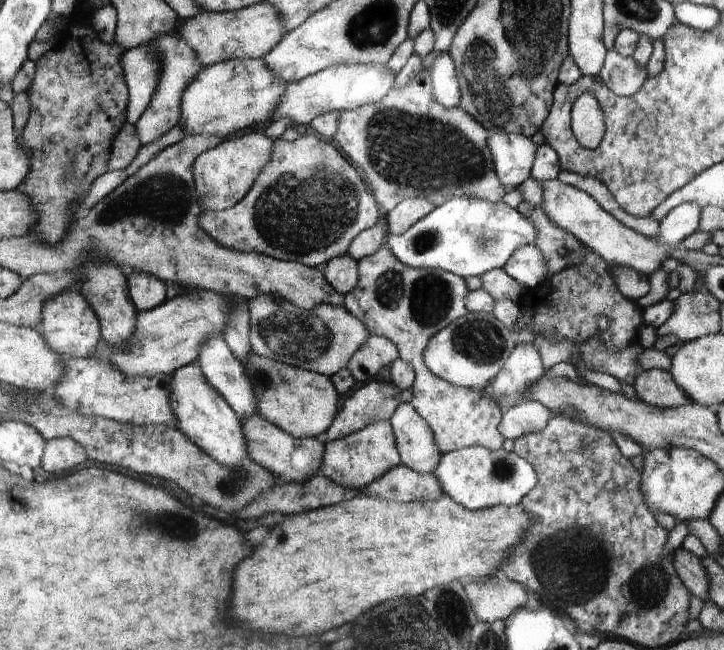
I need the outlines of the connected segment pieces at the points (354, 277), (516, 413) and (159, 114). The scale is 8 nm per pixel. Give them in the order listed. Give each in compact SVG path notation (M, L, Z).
M354 255L333 258L324 265L326 280L346 295L358 284L358 263Z
M526 400L507 409L505 420L501 421L499 428L506 438L516 440L527 434L546 430L551 420L552 415L545 406Z
M176 32L172 35L162 34L162 36L158 36L156 42L146 44L146 46L152 46L156 50L162 68L160 68L160 80L158 80L154 98L150 100L148 108L142 112L142 116L139 116L138 122L135 123L140 142L144 146L152 144L180 122L180 102L182 102L184 88L188 88L186 84L190 84L196 78L196 74L205 68L200 64L196 52L182 38L179 38Z

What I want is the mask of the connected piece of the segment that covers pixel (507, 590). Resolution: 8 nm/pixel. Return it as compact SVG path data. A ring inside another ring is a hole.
M502 570L486 582L470 582L465 586L477 620L480 622L505 621L514 610L524 608L528 591L522 584L510 580Z

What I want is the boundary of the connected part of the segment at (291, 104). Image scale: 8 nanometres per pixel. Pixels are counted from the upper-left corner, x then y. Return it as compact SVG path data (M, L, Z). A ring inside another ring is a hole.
M360 63L328 67L309 75L304 80L289 83L272 121L291 118L292 125L306 125L320 114L330 111L344 112L360 109L361 106L371 102L380 102L393 88L395 81L396 74L386 65Z

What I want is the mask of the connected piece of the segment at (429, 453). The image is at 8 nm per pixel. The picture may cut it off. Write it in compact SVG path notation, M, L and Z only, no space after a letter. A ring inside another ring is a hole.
M403 402L393 414L392 425L401 464L418 474L433 473L443 455L429 423L414 410L412 404Z

